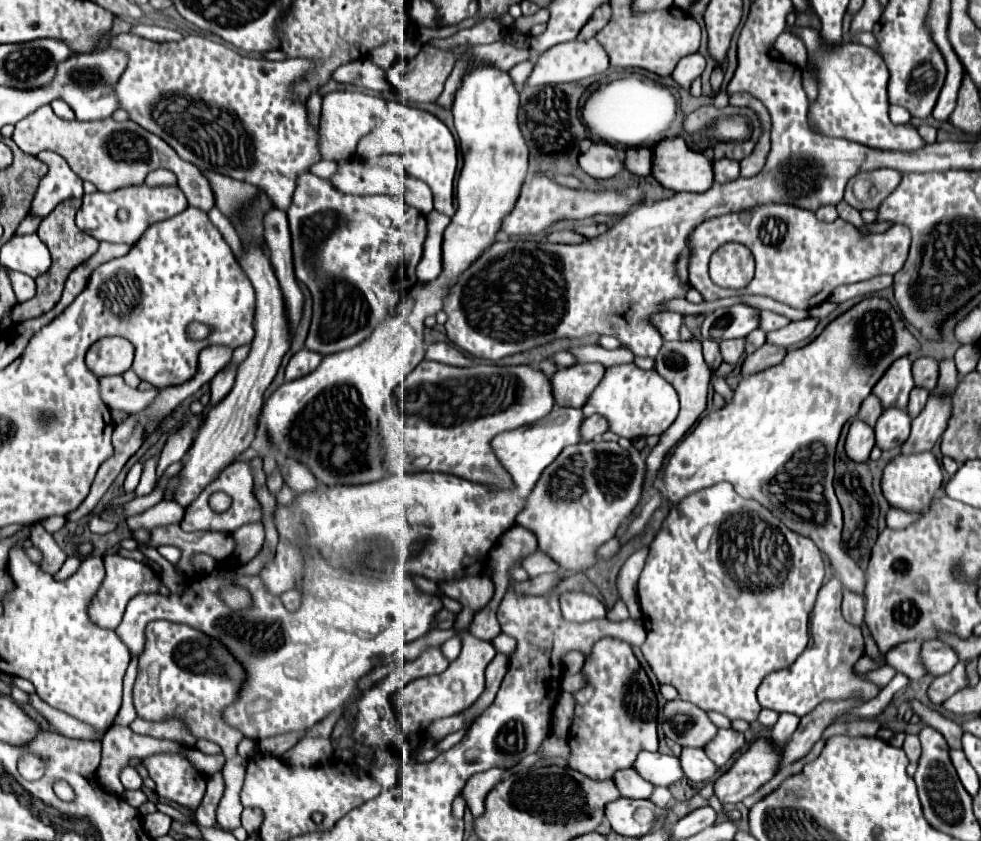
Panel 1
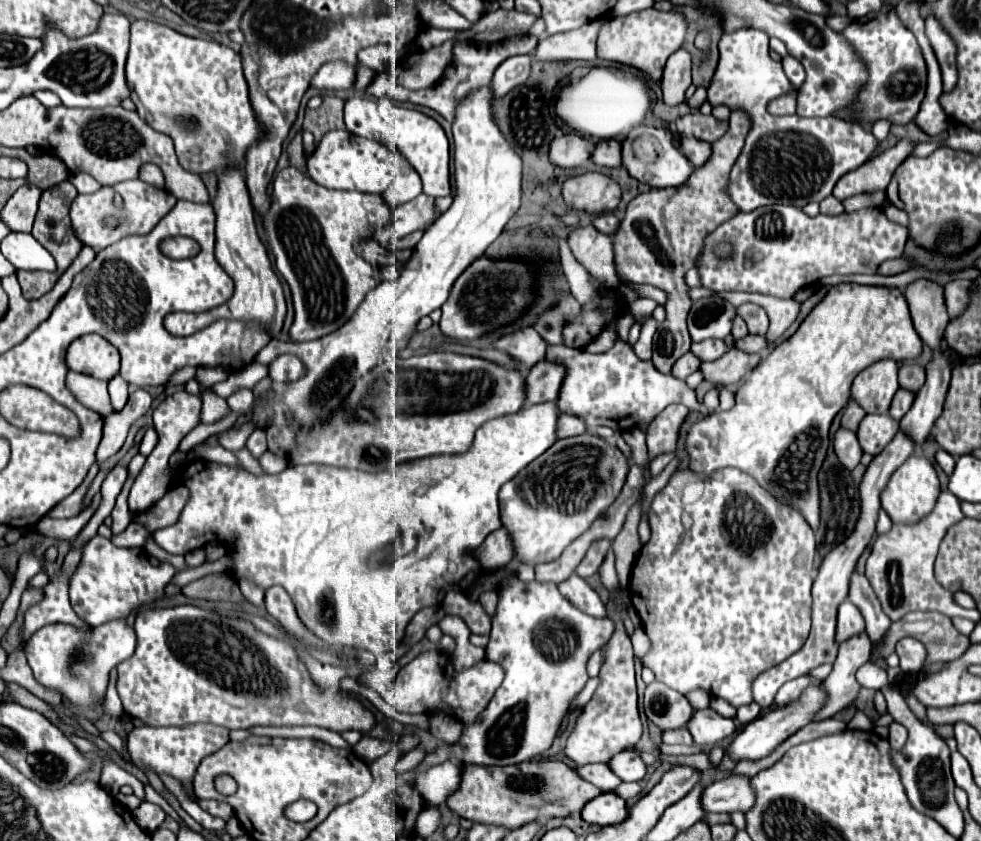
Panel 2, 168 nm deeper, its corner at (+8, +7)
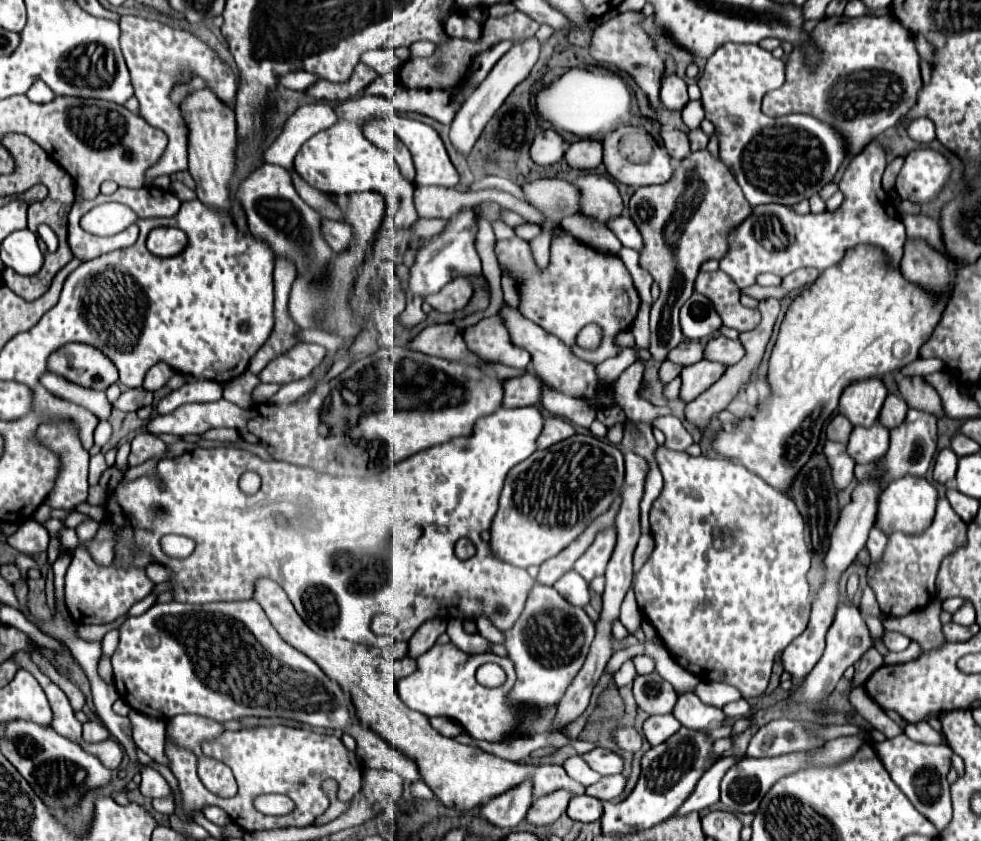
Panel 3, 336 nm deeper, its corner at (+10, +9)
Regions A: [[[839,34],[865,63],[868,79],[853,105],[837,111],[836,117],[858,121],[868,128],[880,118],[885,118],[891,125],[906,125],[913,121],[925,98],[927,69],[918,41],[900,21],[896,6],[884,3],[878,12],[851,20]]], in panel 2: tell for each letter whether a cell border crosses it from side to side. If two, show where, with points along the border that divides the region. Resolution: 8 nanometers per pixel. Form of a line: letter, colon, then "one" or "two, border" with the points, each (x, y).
A: one

